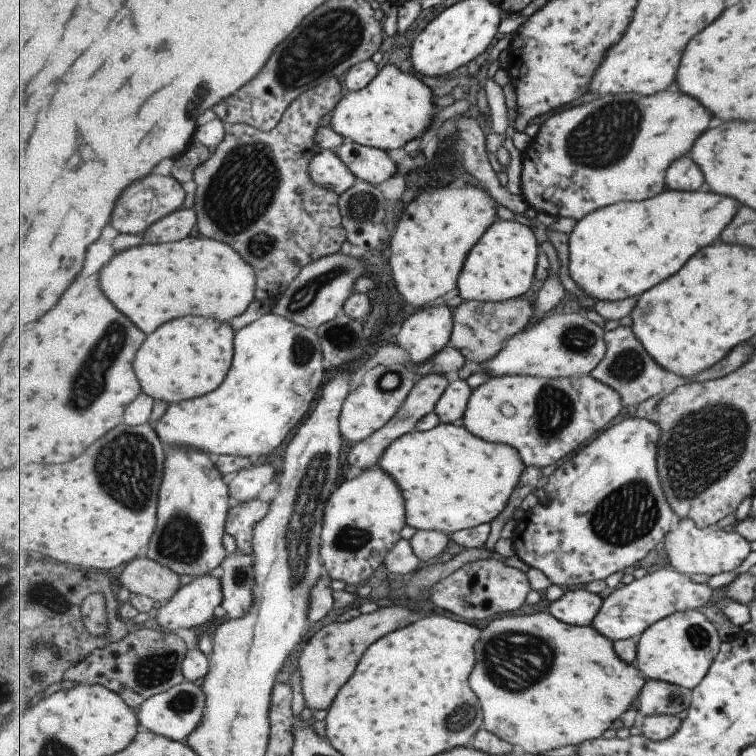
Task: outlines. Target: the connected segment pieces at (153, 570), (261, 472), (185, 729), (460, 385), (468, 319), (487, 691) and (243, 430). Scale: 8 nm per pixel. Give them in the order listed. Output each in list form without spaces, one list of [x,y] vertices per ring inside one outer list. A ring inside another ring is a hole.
[[[146,555],[129,562],[118,580],[129,592],[150,597],[156,605],[169,602],[182,588],[179,575]]]
[[[261,464],[239,472],[228,482],[230,498],[233,503],[245,503],[254,500],[265,486],[276,480],[275,468],[271,464]]]
[[[185,681],[168,692],[149,698],[149,701],[146,701],[137,710],[137,718],[140,720],[141,727],[166,738],[186,743],[188,737],[201,722],[203,708],[205,708],[205,694],[203,692],[203,687]]]
[[[458,379],[448,384],[448,388],[439,400],[435,410],[440,423],[451,423],[459,420],[459,418],[464,419],[472,395],[473,390],[469,388],[466,380]]]
[[[523,298],[504,302],[465,301],[455,309],[451,346],[481,365],[501,353],[506,342],[521,333],[533,316],[534,306]]]
[[[541,612],[538,614],[529,614],[524,616],[501,616],[497,620],[492,619],[491,622],[483,630],[481,634],[481,646],[476,648],[477,664],[470,678],[472,690],[476,692],[480,699],[481,707],[484,708],[484,729],[499,738],[509,742],[512,746],[520,746],[523,750],[527,750],[529,754],[536,755],[541,752],[549,752],[553,748],[561,748],[561,746],[579,746],[584,741],[599,739],[609,728],[612,728],[613,722],[620,719],[631,704],[637,701],[641,690],[647,682],[645,676],[639,676],[637,668],[634,664],[625,663],[619,655],[616,654],[615,644],[611,639],[600,634],[593,626],[576,626],[563,623],[554,618],[550,612]]]
[[[263,315],[237,332],[232,368],[223,385],[213,393],[169,404],[165,414],[154,426],[157,435],[169,447],[188,447],[212,457],[226,455],[255,458],[268,455],[273,448],[279,448],[297,428],[297,424],[309,414],[321,388],[325,368],[319,338],[315,330],[304,328],[280,315]]]

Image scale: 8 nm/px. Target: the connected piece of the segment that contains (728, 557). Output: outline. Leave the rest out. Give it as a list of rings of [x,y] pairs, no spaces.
[[[678,519],[663,543],[670,565],[682,574],[715,576],[739,568],[752,552],[752,544],[737,532],[727,532],[715,525],[701,529],[693,520]]]

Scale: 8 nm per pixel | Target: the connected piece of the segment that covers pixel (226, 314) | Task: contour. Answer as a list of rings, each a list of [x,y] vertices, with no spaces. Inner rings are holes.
[[[189,236],[167,244],[145,244],[119,252],[101,270],[101,288],[107,298],[147,335],[153,334],[165,322],[188,315],[200,315],[229,323],[243,314],[256,300],[256,271],[228,244],[205,236]]]

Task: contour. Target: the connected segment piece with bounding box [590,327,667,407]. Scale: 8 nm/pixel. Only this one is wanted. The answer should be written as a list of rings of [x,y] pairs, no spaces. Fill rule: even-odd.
[[[617,327],[613,331],[606,332],[604,338],[608,354],[590,376],[614,390],[619,390],[618,394],[624,400],[625,406],[637,407],[641,402],[663,392],[663,378],[667,370],[649,355],[631,327]]]

